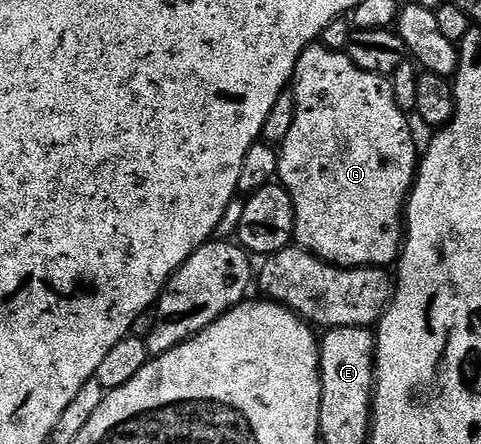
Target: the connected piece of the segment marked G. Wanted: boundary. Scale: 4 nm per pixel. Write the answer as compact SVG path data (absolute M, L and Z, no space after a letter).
M321 44L307 46L294 69L292 79L292 93L296 100L296 120L292 120L292 128L288 136L282 141L278 150L278 177L277 181L292 196L292 204L296 212L296 224L294 225L294 242L303 246L310 254L317 258L323 258L334 266L380 266L390 268L397 263L404 245L404 215L406 212L406 200L410 197L410 189L414 187L414 179L418 173L420 155L412 142L409 132L409 120L407 111L396 104L394 95L394 83L389 77L372 72L364 72L364 68L356 68L354 61L343 51L329 50Z

